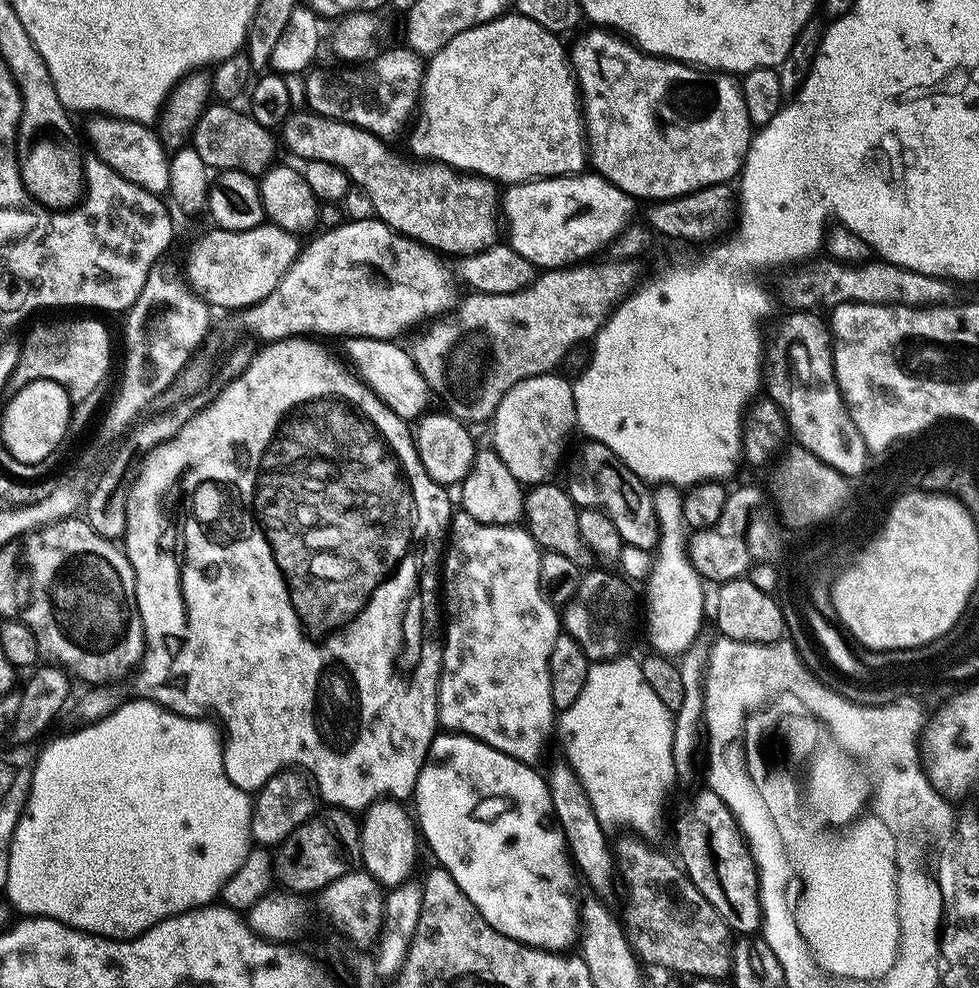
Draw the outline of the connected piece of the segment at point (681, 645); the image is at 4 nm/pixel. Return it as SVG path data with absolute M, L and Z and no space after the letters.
M671 484L657 485L652 501L659 523L659 536L644 580L646 586L646 634L655 653L676 658L699 639L704 620L704 587L688 556L690 529L685 521L683 493Z

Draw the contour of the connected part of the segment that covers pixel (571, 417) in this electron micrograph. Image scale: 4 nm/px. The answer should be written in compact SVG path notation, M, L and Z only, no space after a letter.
M549 374L546 376L535 376L518 382L518 386L510 386L498 402L496 413L492 415L490 427L492 427L491 447L496 449L498 458L506 462L506 470L514 474L514 478L521 486L542 484L553 479L556 467L561 467L565 459L564 447L568 444L568 435L576 428L576 407L574 406L573 381L567 380L561 374Z

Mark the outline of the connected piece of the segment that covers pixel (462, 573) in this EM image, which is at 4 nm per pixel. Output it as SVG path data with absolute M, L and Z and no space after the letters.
M460 510L452 517L446 551L442 556L442 604L448 608L448 633L443 633L444 661L440 667L440 685L436 695L436 718L439 727L444 730L459 732L472 736L476 740L494 746L494 750L502 750L502 754L510 754L510 758L522 761L523 764L535 765L536 759L544 752L544 742L548 734L554 730L554 709L550 698L550 650L554 650L554 642L562 634L562 616L557 605L548 601L540 587L540 557L542 549L534 542L527 528L511 524L483 524L468 512Z

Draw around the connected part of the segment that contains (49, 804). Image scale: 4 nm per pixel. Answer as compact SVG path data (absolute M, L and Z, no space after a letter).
M135 699L114 709L109 716L107 713L95 722L85 723L80 726L84 728L69 736L60 736L50 741L35 757L28 801L16 824L12 845L8 847L8 877L3 885L8 891L7 903L12 908L16 907L25 917L45 916L80 932L89 932L91 936L105 936L108 940L132 940L166 918L188 912L192 908L211 905L219 897L230 874L242 866L246 854L252 851L254 841L250 818L253 797L230 782L224 769L224 745L217 725L208 718L180 716L170 712L155 700Z

